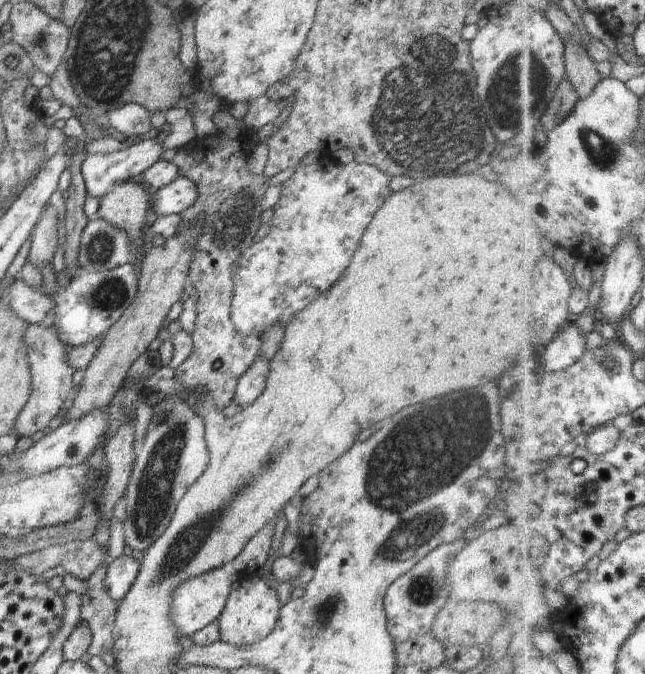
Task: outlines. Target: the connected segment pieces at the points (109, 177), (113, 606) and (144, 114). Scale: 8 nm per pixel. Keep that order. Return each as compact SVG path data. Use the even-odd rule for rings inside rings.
M147 139L113 153L87 153L80 167L87 194L100 200L110 189L113 189L115 184L127 180L138 180L145 170L162 160L161 154L164 151L164 145L158 139Z
M102 563L84 581L86 592L81 595L81 621L91 630L92 640L87 653L101 656L111 652L113 647L112 629L118 603L108 596L105 587L107 564Z
M136 103L120 105L108 113L111 131L118 130L122 138L142 136L153 126L151 113Z

